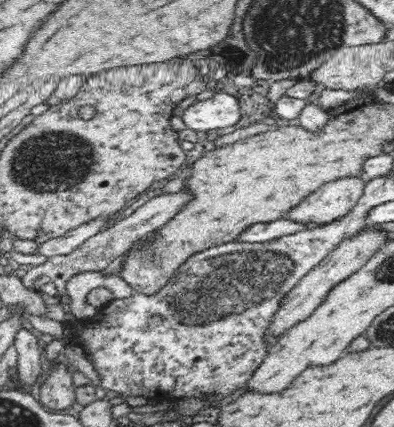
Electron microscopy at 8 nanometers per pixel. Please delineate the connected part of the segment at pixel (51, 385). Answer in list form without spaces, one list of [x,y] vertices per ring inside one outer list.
[[[54,363],[39,393],[39,402],[47,411],[70,408],[75,403],[72,371],[65,365]]]

